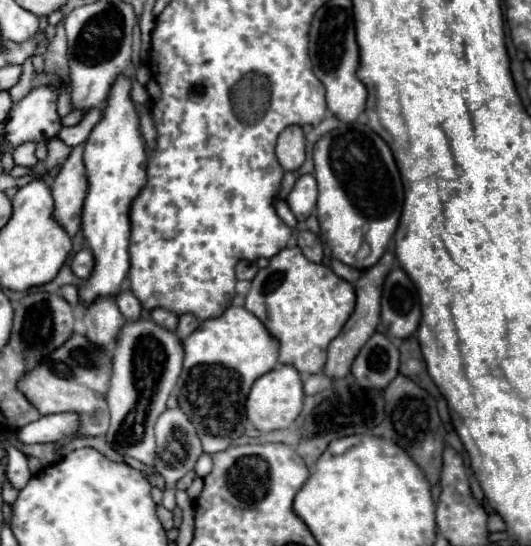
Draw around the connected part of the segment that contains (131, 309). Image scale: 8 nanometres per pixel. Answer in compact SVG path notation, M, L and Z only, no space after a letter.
M130 289L120 291L114 299L116 299L116 305L118 305L120 313L124 315L124 319L138 319L140 317L142 305L140 305L140 301L136 299L136 295Z

